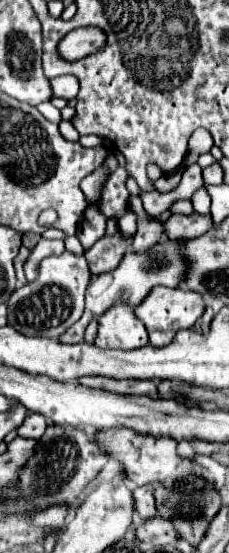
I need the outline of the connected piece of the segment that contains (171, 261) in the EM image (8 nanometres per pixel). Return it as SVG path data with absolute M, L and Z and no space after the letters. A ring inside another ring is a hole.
M180 242L166 244L166 246L156 244L150 252L142 252L142 254L126 252L124 260L120 262L120 266L116 270L106 272L102 276L92 276L88 292L86 292L86 312L84 312L84 316L74 326L70 326L58 340L60 342L70 342L70 344L82 342L84 330L86 330L90 318L100 316L102 312L106 312L106 308L116 304L120 298L124 298L132 306L138 306L154 286L172 286L172 288L176 288L176 286L182 284L184 272L186 272L186 268L184 268L184 258L180 254Z

